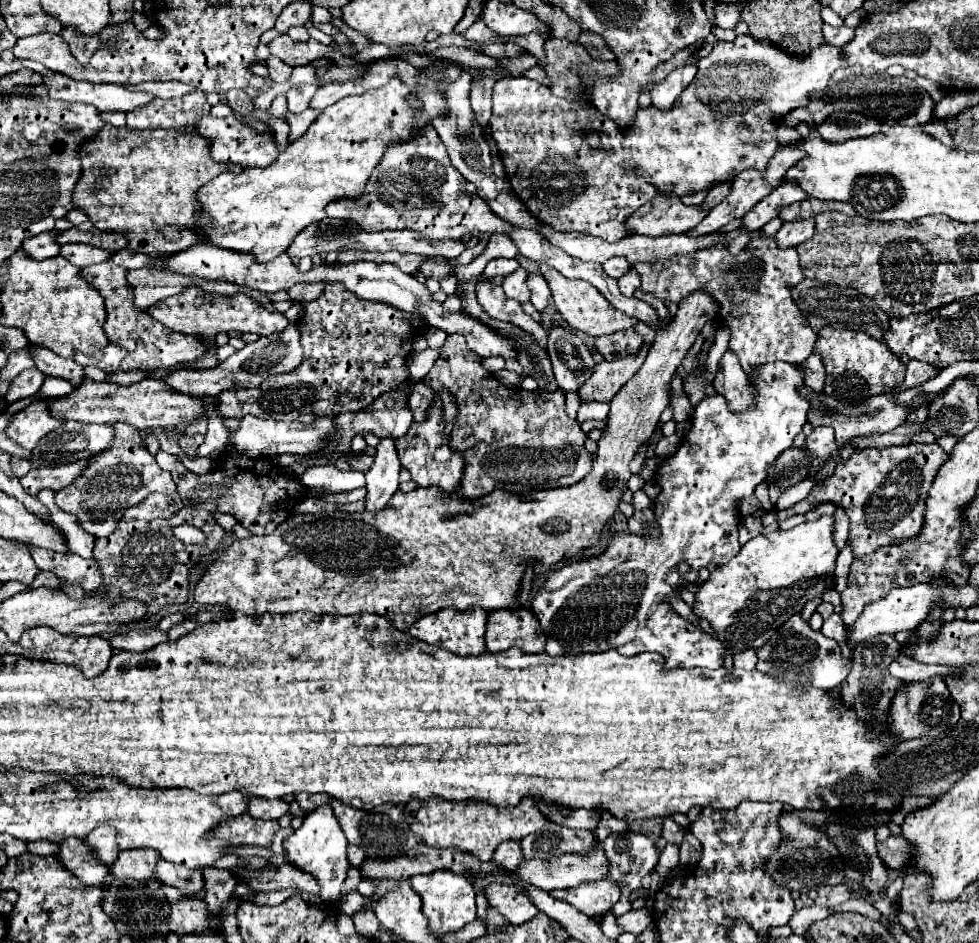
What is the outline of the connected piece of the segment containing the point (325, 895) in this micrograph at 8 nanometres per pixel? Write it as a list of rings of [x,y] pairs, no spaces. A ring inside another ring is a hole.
[[[320,806],[318,810],[310,812],[302,826],[298,830],[294,830],[294,834],[290,838],[284,840],[284,854],[286,860],[296,866],[302,872],[308,872],[316,878],[318,886],[320,886],[320,898],[322,900],[330,900],[336,902],[340,896],[340,888],[346,880],[346,872],[350,868],[348,858],[346,858],[346,836],[342,834],[334,812],[330,810],[330,806]]]

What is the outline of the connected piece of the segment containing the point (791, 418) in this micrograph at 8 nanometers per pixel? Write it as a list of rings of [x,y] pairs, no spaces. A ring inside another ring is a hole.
[[[772,362],[772,364],[768,364],[768,366],[762,366],[762,370],[758,370],[758,378],[754,378],[752,384],[754,384],[754,388],[758,390],[758,404],[756,404],[752,410],[748,410],[748,412],[742,412],[742,414],[730,412],[730,410],[726,408],[724,398],[718,396],[718,394],[716,394],[716,396],[706,396],[706,398],[702,398],[702,400],[698,402],[698,406],[694,406],[694,414],[690,416],[692,428],[690,428],[688,434],[684,436],[684,440],[682,440],[680,448],[676,450],[676,454],[672,454],[670,458],[664,458],[662,464],[660,464],[660,468],[656,470],[656,480],[658,480],[658,484],[662,486],[658,498],[654,500],[654,514],[656,514],[658,524],[660,524],[660,530],[662,530],[660,538],[640,538],[640,536],[634,536],[634,534],[630,534],[630,532],[614,534],[614,536],[610,538],[608,550],[606,550],[602,556],[590,558],[590,560],[572,562],[570,566],[558,570],[558,572],[552,572],[552,574],[548,576],[548,580],[544,582],[542,592],[540,592],[540,594],[534,598],[534,602],[532,602],[532,612],[536,614],[540,626],[542,626],[544,634],[546,634],[546,654],[550,654],[550,656],[576,656],[576,654],[588,654],[588,652],[596,654],[596,652],[604,652],[604,650],[608,650],[608,648],[618,648],[618,646],[622,646],[622,636],[642,636],[642,638],[640,638],[640,646],[636,644],[636,648],[632,648],[632,654],[638,652],[638,650],[640,650],[640,652],[642,652],[642,650],[658,652],[658,654],[662,654],[664,660],[666,660],[666,662],[664,662],[664,668],[702,667],[716,670],[723,666],[725,657],[724,644],[718,639],[714,639],[703,631],[698,630],[698,628],[694,628],[694,626],[692,626],[688,620],[684,620],[682,616],[678,616],[678,614],[672,610],[672,606],[666,602],[666,598],[670,598],[670,596],[672,596],[672,598],[680,598],[680,592],[686,588],[686,584],[698,582],[698,572],[700,572],[700,568],[706,568],[708,564],[722,566],[722,564],[726,564],[728,560],[732,560],[732,558],[738,554],[738,550],[740,550],[740,544],[738,544],[738,512],[736,512],[736,504],[734,504],[734,502],[736,502],[736,500],[742,500],[742,498],[746,498],[746,496],[750,496],[750,494],[754,492],[754,488],[766,478],[766,464],[772,462],[782,450],[790,448],[792,442],[794,442],[794,436],[800,434],[802,428],[804,428],[804,424],[808,422],[808,412],[810,412],[812,406],[810,406],[810,400],[798,390],[798,388],[804,386],[804,370],[802,370],[802,368],[796,368],[796,366],[786,364],[786,362]],[[682,560],[692,566],[692,570],[690,570],[686,576],[684,576],[684,574],[678,574],[678,570],[674,568],[674,566],[676,566],[678,562],[682,562]]]

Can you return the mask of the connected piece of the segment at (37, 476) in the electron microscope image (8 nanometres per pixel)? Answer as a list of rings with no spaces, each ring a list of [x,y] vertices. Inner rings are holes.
[[[86,458],[86,460],[80,460],[80,462],[66,464],[66,466],[30,470],[30,472],[22,478],[22,486],[28,486],[32,496],[34,496],[40,488],[50,488],[50,490],[58,492],[58,490],[74,484],[76,478],[80,478],[82,472],[90,466],[90,462],[92,462],[92,458]]]

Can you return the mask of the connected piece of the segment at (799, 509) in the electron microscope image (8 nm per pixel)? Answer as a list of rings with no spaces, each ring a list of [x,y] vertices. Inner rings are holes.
[[[908,444],[890,446],[884,450],[858,450],[848,462],[838,462],[834,476],[818,482],[806,500],[794,504],[792,508],[778,510],[776,522],[786,520],[786,516],[806,514],[820,502],[834,502],[846,508],[846,514],[850,516],[850,540],[854,556],[870,554],[874,548],[886,546],[890,542],[900,542],[902,538],[914,538],[922,526],[924,496],[928,494],[938,466],[946,460],[948,452],[944,452],[938,444]]]

